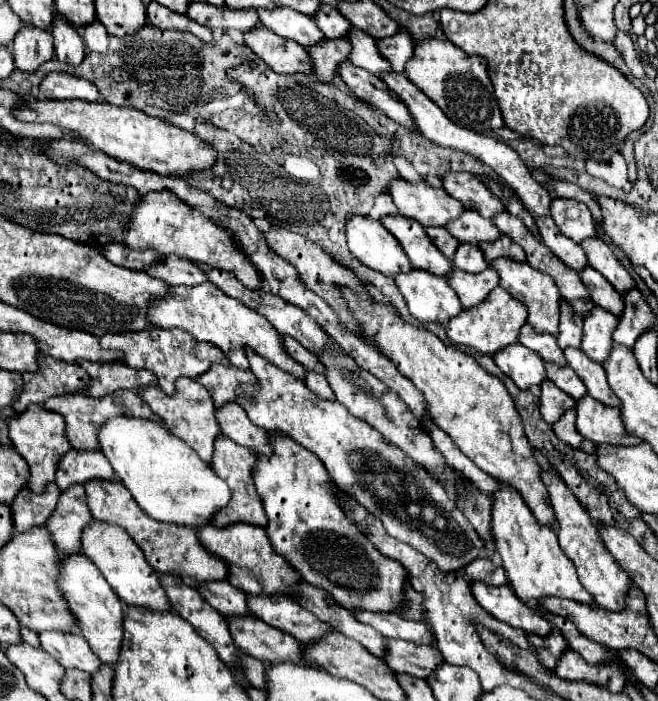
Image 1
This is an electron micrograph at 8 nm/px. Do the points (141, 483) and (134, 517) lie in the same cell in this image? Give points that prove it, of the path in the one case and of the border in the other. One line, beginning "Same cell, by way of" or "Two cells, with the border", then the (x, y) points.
Two cells, with the border (116, 480), (119, 480), (120, 484), (123, 484), (124, 488), (131, 492), (133, 499), (151, 519), (173, 525), (189, 526), (198, 530)

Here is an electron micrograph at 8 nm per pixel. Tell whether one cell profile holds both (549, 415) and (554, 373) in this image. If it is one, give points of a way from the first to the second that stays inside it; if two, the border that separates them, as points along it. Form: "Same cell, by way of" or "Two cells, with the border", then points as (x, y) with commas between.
Two cells, with the border (548, 378), (561, 391), (568, 393), (576, 402)

